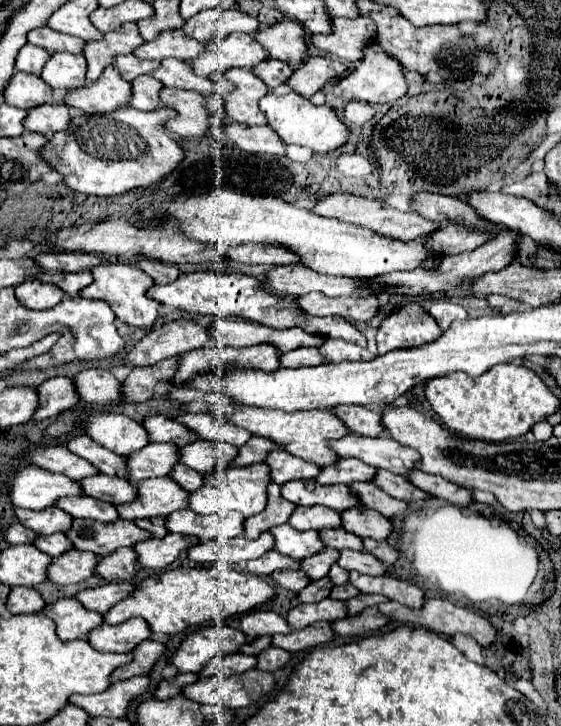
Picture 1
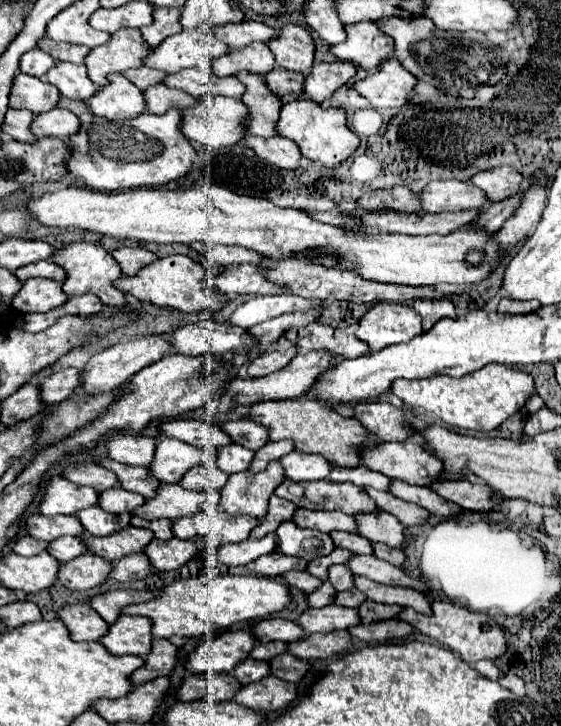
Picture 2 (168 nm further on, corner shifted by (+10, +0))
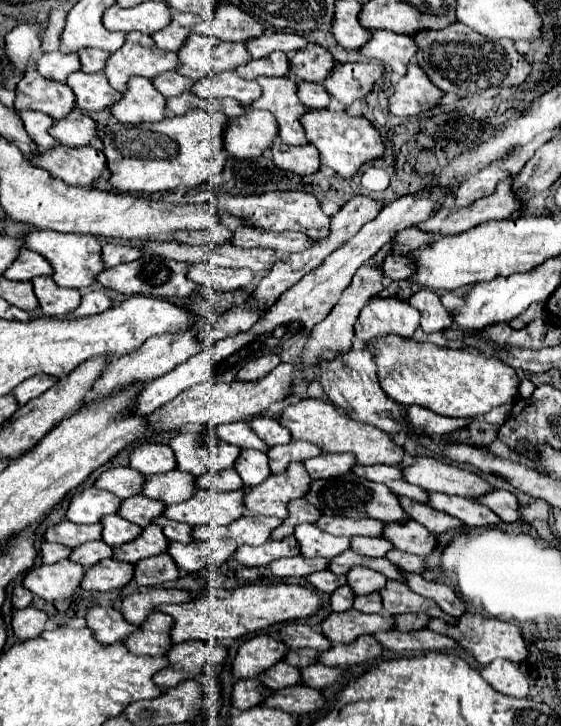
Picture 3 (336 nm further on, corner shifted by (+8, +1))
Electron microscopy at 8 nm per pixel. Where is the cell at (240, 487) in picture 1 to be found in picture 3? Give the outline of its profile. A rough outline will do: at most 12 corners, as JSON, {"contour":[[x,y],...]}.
{"contour":[[304,463],[246,491],[250,513],[288,517],[288,501],[308,493]]}

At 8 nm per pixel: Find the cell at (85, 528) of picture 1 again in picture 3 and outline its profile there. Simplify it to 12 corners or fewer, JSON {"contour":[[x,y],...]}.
{"contour":[[148,525],[128,545],[114,547],[114,559],[138,563],[166,553],[162,527]]}

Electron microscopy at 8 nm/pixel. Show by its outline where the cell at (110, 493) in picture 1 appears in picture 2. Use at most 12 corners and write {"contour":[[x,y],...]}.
{"contour":[[122,490],[98,494],[98,506],[112,514],[132,512],[146,498]]}

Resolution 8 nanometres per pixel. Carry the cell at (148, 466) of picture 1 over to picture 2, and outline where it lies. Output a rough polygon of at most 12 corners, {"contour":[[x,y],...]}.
{"contour":[[176,438],[156,444],[148,470],[160,482],[180,482],[202,462],[200,448]]}

